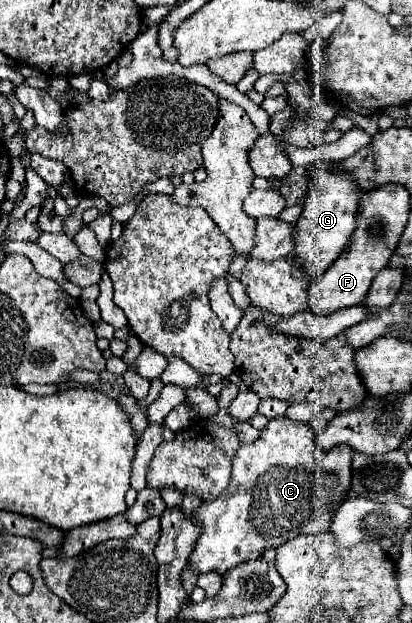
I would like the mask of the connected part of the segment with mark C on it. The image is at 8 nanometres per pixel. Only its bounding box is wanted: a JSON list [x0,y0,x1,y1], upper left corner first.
[190,416,354,574]

